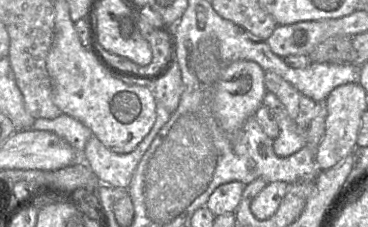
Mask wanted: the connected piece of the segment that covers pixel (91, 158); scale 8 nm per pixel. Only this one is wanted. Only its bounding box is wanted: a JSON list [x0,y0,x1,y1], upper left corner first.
[82,103,171,189]

